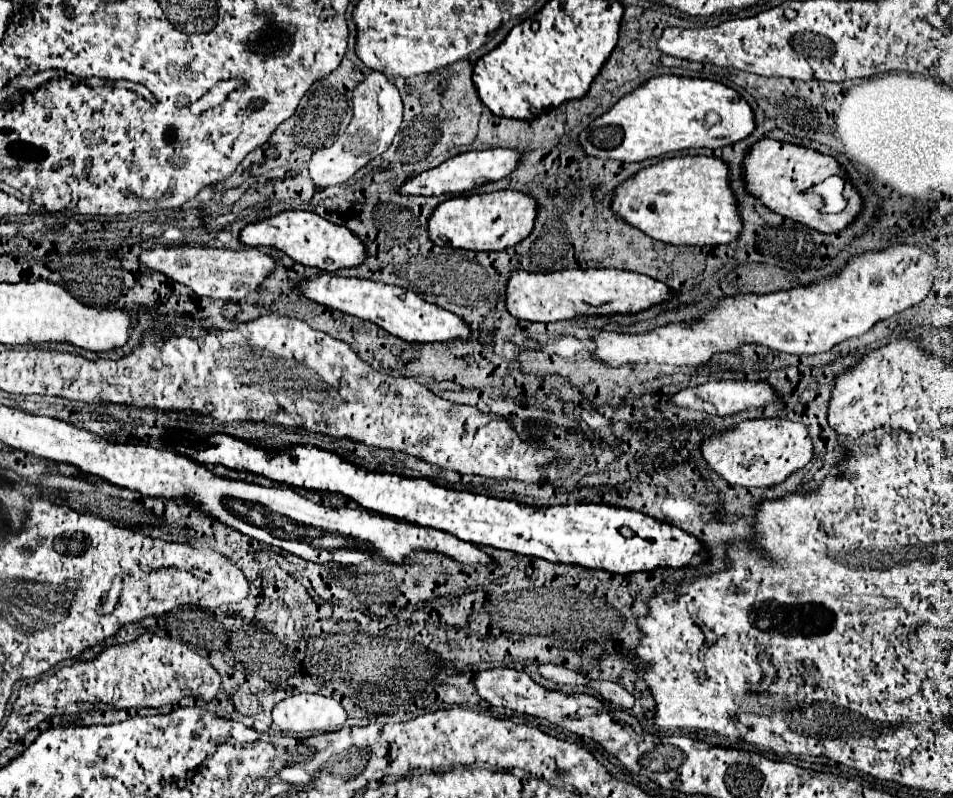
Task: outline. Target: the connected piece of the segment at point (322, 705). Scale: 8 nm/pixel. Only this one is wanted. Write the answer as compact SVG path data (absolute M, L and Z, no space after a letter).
M301 693L283 699L273 709L273 725L279 731L335 731L347 721L347 713L333 697Z

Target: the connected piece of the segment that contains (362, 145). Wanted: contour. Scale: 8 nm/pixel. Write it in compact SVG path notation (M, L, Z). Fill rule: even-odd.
M373 71L352 91L353 116L347 131L339 141L335 141L331 147L321 147L313 155L315 159L309 161L309 173L311 179L319 187L345 183L357 169L367 165L371 159L381 155L389 149L395 133L399 131L401 119L403 119L403 103L399 97L399 91L378 71Z

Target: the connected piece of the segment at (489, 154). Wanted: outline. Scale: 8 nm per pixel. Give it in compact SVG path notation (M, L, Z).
M485 149L485 151L459 153L451 159L447 159L445 163L441 163L439 167L433 167L429 171L423 171L423 173L407 179L399 187L399 195L461 195L461 193L469 193L483 183L497 181L497 179L503 179L505 175L509 175L515 169L515 165L519 163L519 157L521 157L521 153L511 151L511 149Z

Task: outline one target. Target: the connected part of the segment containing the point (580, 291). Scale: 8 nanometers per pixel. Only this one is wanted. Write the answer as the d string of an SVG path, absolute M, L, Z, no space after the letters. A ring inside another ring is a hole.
M565 269L551 273L511 271L505 287L505 307L517 319L527 321L561 321L575 315L613 315L637 313L659 301L669 299L667 285L625 269Z

